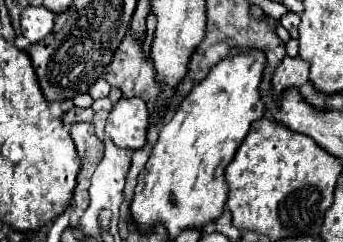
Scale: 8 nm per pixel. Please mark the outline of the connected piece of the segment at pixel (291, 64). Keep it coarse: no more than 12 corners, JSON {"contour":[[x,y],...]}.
{"contour":[[285,56],[271,78],[273,98],[309,80],[309,64]]}

